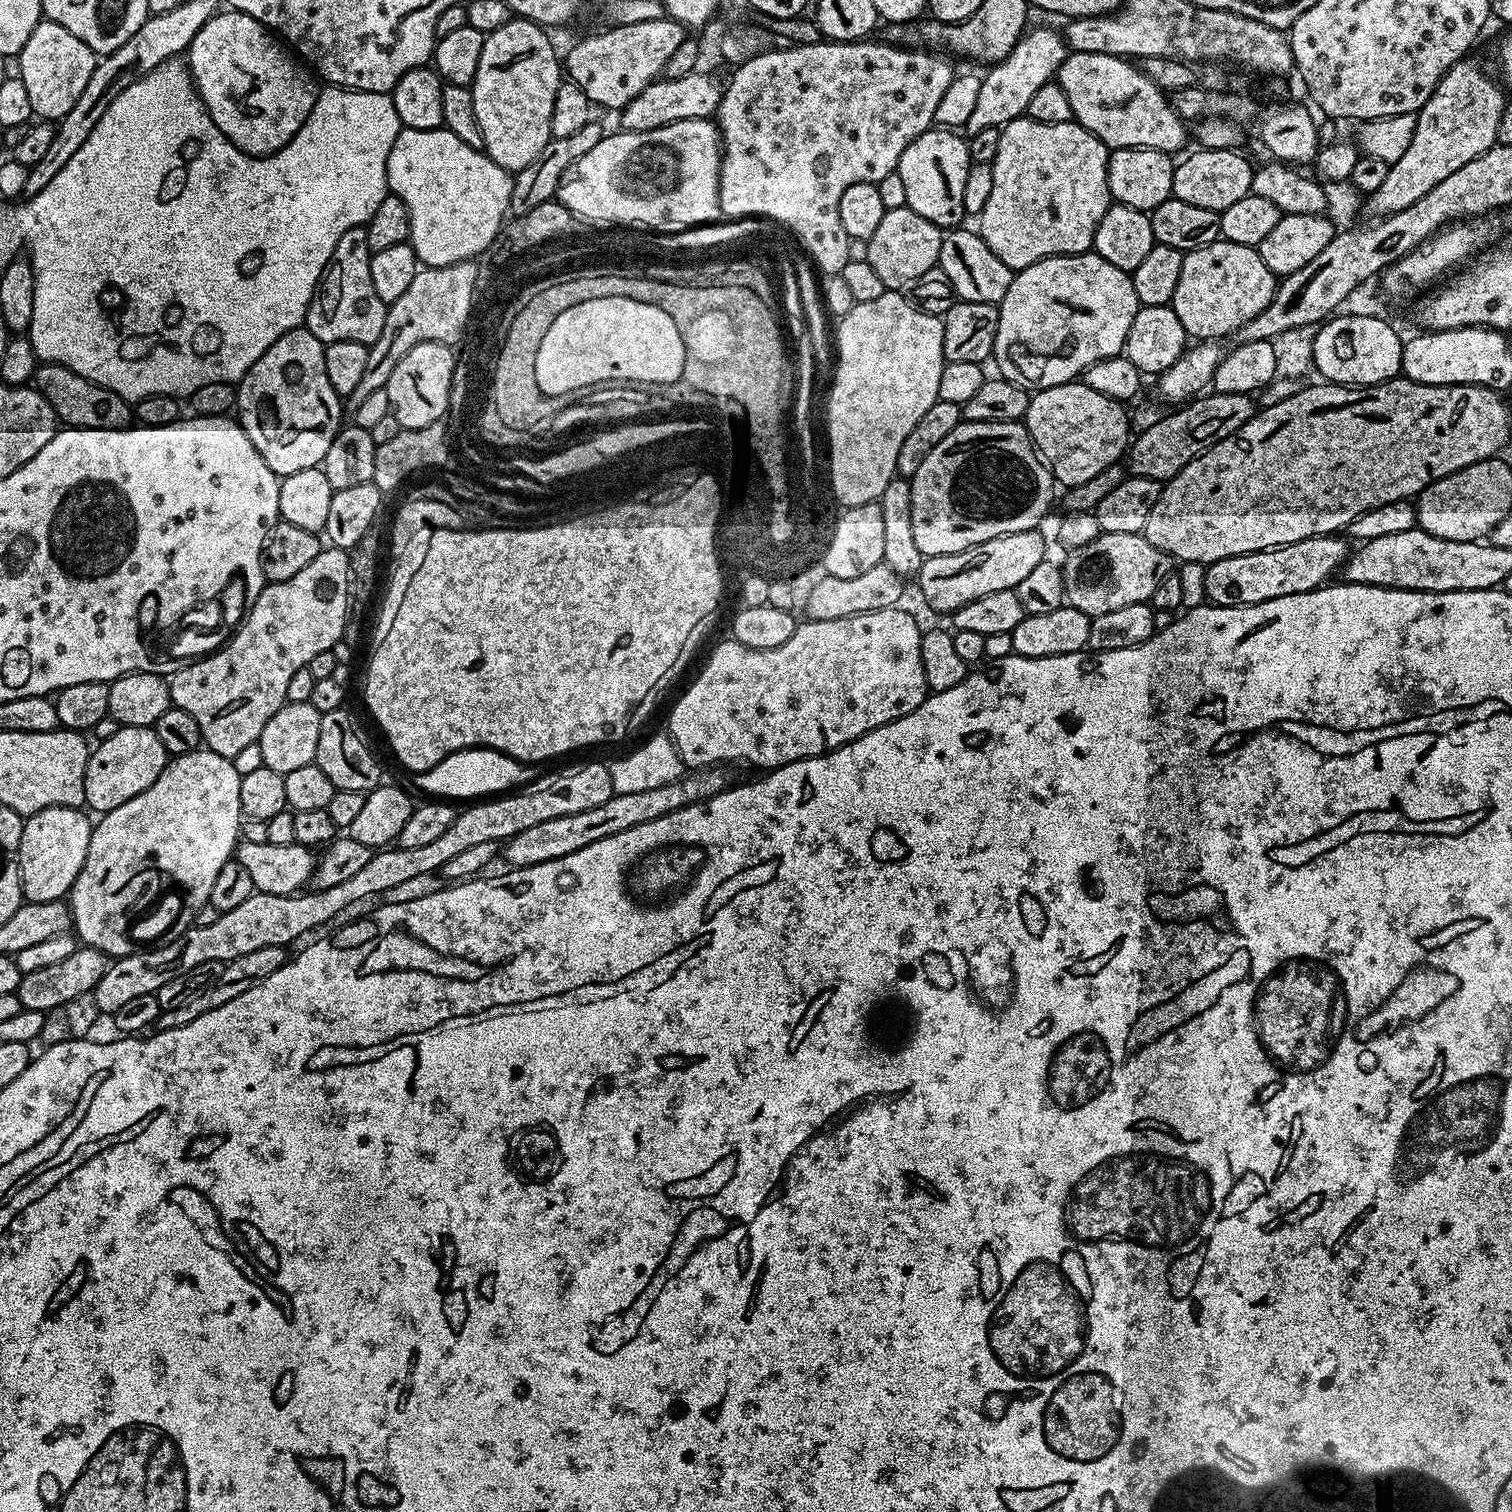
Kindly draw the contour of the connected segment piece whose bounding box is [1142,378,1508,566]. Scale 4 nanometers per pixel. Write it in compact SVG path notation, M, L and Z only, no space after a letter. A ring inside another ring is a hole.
M1407 378L1387 380L1385 384L1371 386L1345 386L1319 382L1272 404L1269 408L1261 407L1241 426L1234 438L1220 440L1212 448L1207 448L1201 456L1195 456L1179 474L1173 476L1160 489L1158 502L1146 518L1143 535L1151 544L1158 546L1167 556L1177 561L1189 560L1192 564L1207 566L1222 558L1241 556L1247 552L1265 552L1267 548L1281 548L1283 544L1302 542L1302 538L1311 536L1331 536L1347 529L1358 514L1374 510L1374 506L1386 506L1386 502L1398 502L1419 497L1420 493L1434 480L1441 480L1458 470L1480 460L1490 460L1508 440L1508 408L1499 391L1495 388L1483 388L1477 384L1415 384Z

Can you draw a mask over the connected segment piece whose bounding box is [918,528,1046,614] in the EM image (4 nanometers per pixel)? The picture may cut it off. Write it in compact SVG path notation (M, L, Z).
M1036 528L990 538L958 554L927 557L918 573L920 592L934 611L951 614L978 598L986 598L986 594L994 594L994 590L1015 590L1044 559L1044 536Z

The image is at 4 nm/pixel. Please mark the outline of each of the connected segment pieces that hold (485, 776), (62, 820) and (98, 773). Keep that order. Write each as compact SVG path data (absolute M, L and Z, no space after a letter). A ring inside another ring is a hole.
M469 748L466 751L456 751L454 754L448 755L430 770L419 773L415 780L420 789L428 792L427 795L436 798L476 800L527 785L524 783L539 776L539 768L541 768L539 765L516 760L512 756L494 751L492 748Z
M43 808L25 819L18 867L27 903L64 900L71 893L86 862L86 850L90 850L94 824L91 819L88 821L87 815L89 813L80 808Z
M121 726L116 734L91 749L84 775L84 804L93 813L103 814L122 806L122 802L130 802L130 798L142 794L162 774L169 759L155 727Z

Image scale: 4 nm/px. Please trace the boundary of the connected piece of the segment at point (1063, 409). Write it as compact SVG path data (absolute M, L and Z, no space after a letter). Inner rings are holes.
M1082 382L1059 384L1031 393L1022 423L1055 483L1069 489L1090 482L1094 474L1102 474L1106 466L1125 455L1130 444L1130 416L1124 408L1121 401L1106 398L1106 394L1098 394L1098 390L1090 390Z

